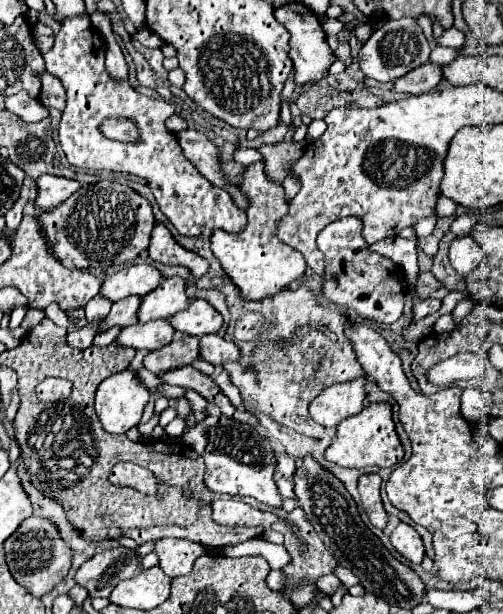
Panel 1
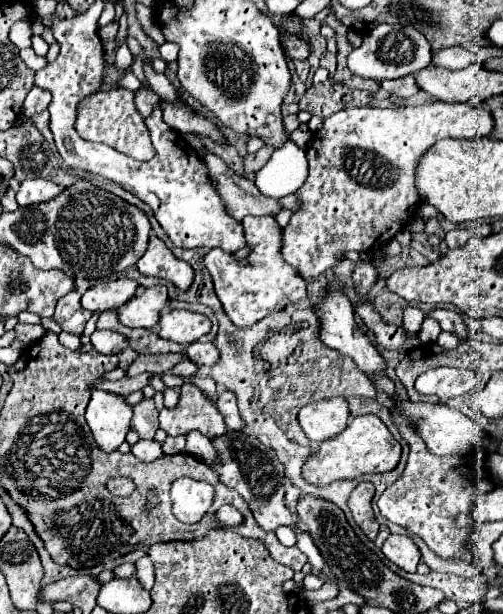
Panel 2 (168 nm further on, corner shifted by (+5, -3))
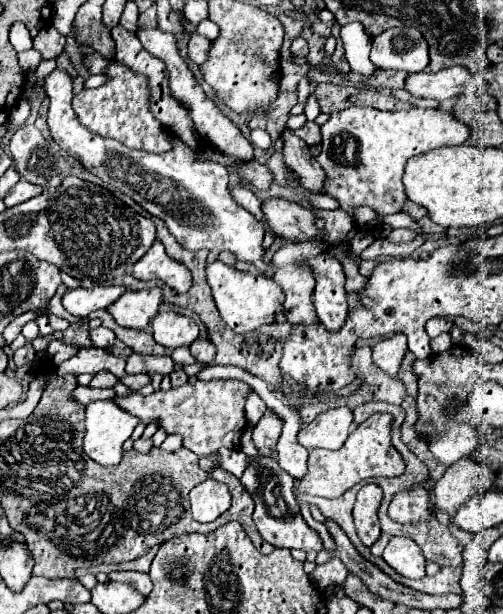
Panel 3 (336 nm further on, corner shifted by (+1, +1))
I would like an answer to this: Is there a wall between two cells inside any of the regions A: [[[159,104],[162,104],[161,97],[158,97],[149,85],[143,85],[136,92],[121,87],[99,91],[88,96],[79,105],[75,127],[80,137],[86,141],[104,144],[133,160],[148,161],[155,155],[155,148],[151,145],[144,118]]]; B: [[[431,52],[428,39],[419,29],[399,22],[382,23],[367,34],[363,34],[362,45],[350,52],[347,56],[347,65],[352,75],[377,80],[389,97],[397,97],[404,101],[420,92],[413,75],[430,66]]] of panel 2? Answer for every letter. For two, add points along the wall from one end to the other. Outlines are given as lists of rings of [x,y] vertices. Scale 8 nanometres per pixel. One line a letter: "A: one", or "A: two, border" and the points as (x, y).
A: two, border (135, 92), (134, 103), (137, 108), (136, 110), (144, 117)
B: two, border (413, 74), (409, 73), (401, 77), (384, 79), (381, 83)

